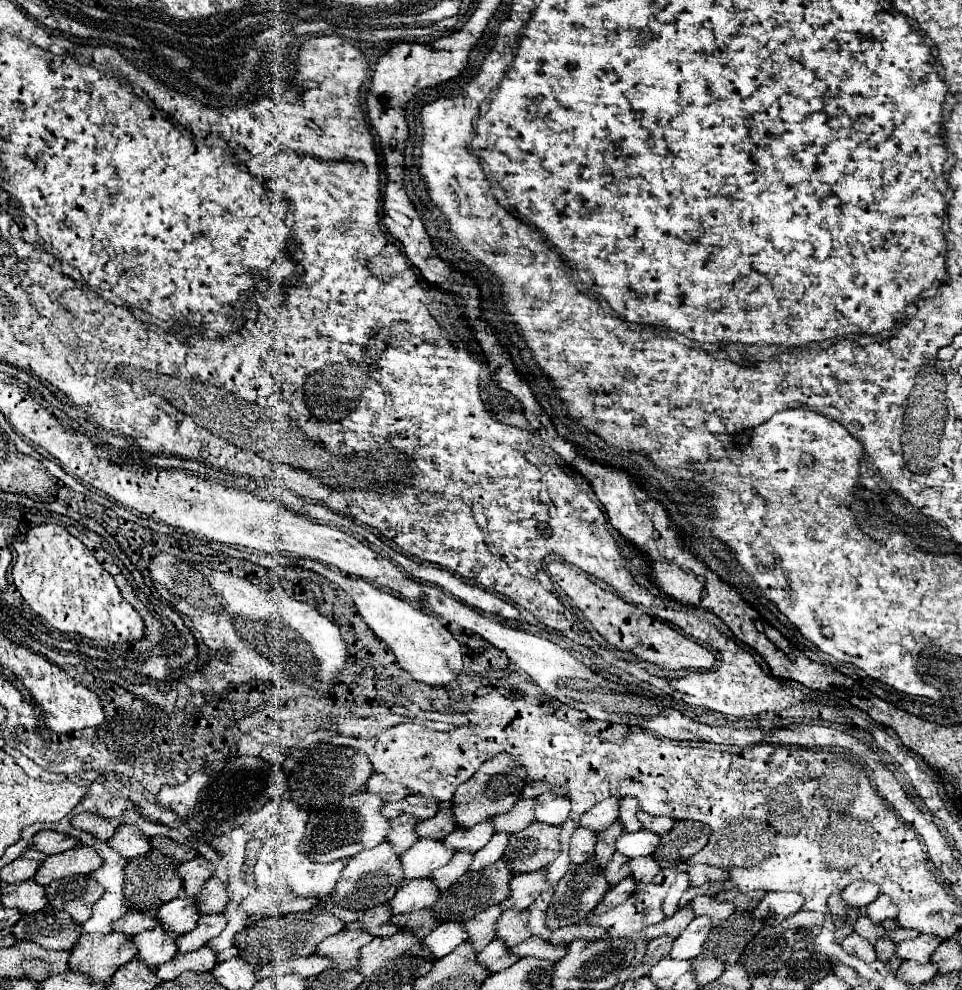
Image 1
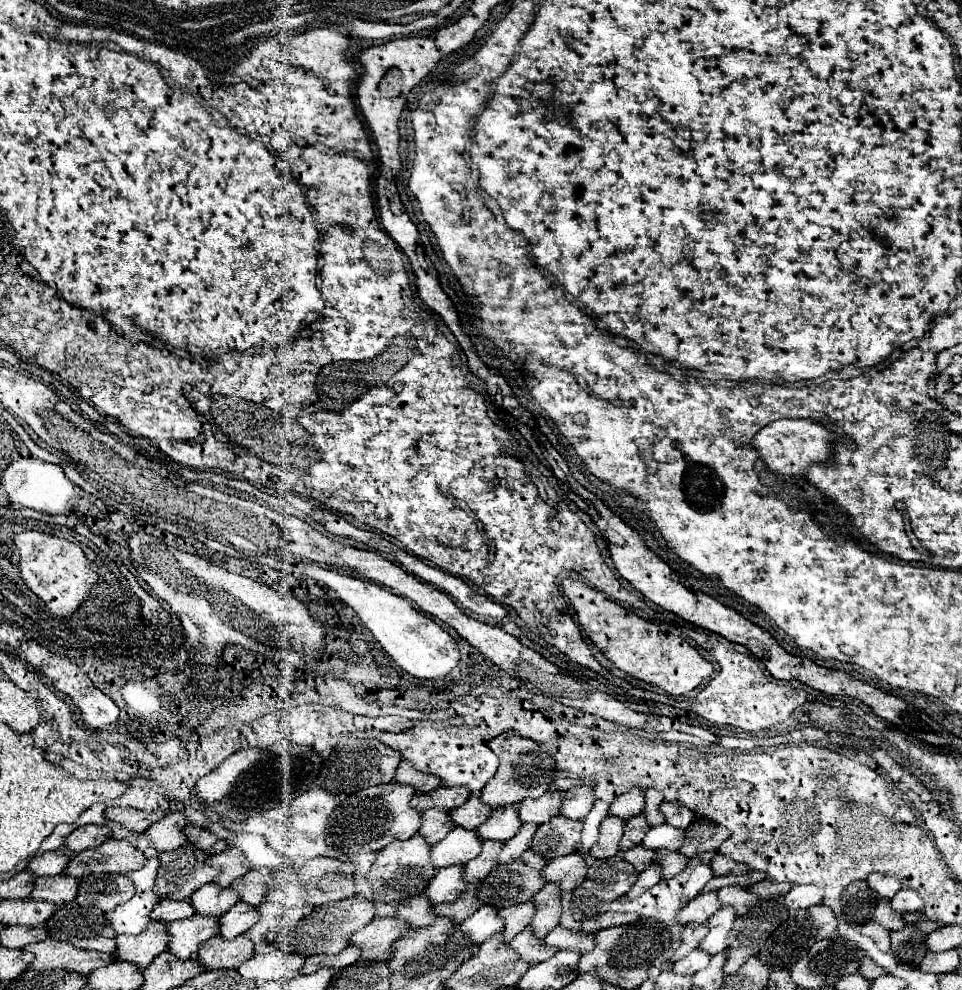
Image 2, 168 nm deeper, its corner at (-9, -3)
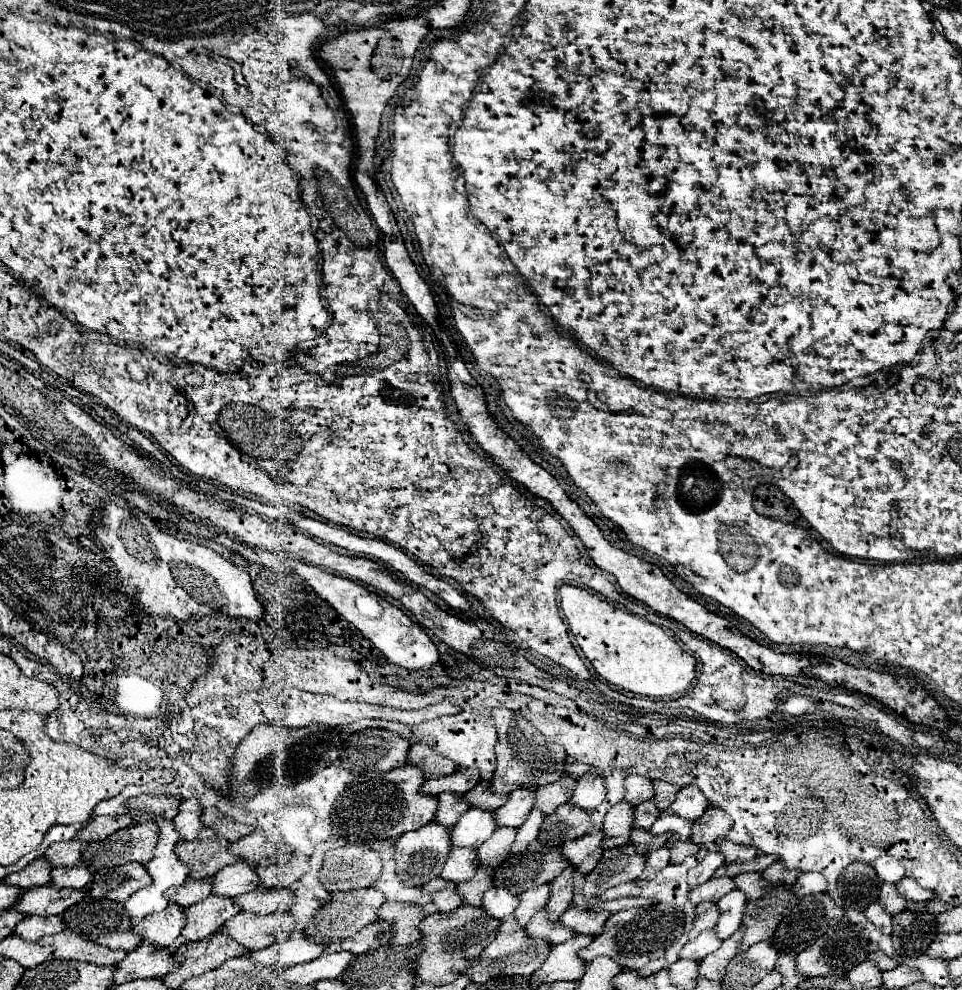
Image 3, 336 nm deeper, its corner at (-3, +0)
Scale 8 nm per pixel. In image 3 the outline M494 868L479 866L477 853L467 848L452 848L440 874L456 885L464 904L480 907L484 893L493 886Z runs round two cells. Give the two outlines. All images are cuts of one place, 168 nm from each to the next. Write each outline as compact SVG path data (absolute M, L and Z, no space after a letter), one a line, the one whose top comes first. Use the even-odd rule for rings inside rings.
M452 848L440 874L444 881L451 881L456 886L469 881L475 876L480 866L477 862L477 853L467 848Z
M480 866L473 878L456 886L464 904L480 907L484 893L493 886L494 868Z

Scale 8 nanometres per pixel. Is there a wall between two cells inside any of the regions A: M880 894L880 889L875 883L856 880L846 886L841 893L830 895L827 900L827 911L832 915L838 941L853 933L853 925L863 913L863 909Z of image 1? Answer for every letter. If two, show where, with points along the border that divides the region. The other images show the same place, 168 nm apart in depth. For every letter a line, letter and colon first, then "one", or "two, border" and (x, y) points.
A: two, border (841, 893), (841, 899), (846, 904), (862, 909)

